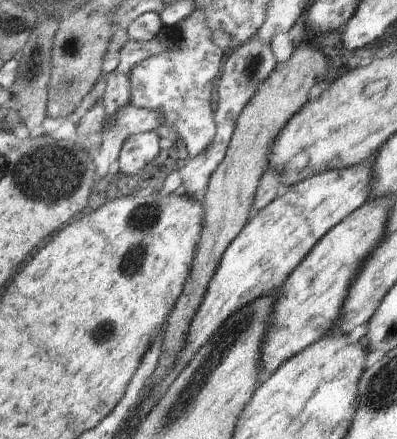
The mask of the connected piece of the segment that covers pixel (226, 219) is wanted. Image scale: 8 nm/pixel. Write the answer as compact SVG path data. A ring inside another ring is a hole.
M301 42L292 56L282 64L277 64L264 82L260 83L254 96L242 109L225 152L224 160L210 177L203 200L203 223L189 277L184 283L182 294L177 298L166 322L163 351L158 368L152 376L152 389L173 365L177 350L182 347L183 338L190 326L194 313L200 306L208 283L218 268L221 256L230 243L240 234L249 221L249 210L254 202L261 176L268 168L267 156L270 147L282 127L291 120L309 100L310 88L328 70L328 60L318 48L308 42Z

